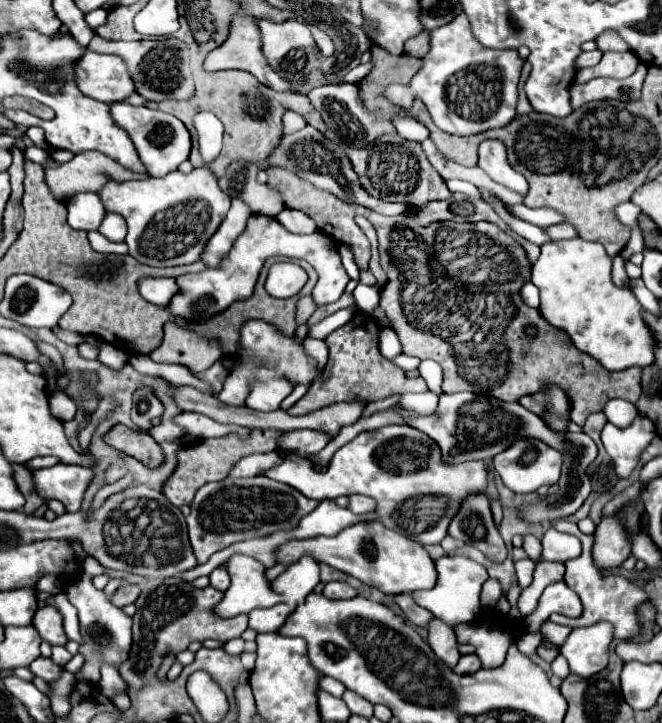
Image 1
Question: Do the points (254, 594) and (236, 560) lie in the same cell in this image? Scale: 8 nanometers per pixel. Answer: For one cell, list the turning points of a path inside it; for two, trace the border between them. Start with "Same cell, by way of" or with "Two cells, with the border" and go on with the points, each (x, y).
Same cell, by way of (242, 577)

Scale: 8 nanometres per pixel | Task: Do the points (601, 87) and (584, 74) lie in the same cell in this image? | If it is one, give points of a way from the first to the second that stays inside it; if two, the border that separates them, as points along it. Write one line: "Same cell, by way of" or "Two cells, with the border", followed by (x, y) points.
Two cells, with the border (576, 82), (583, 84), (597, 77), (624, 79), (625, 77), (630, 77), (636, 71), (640, 61)

